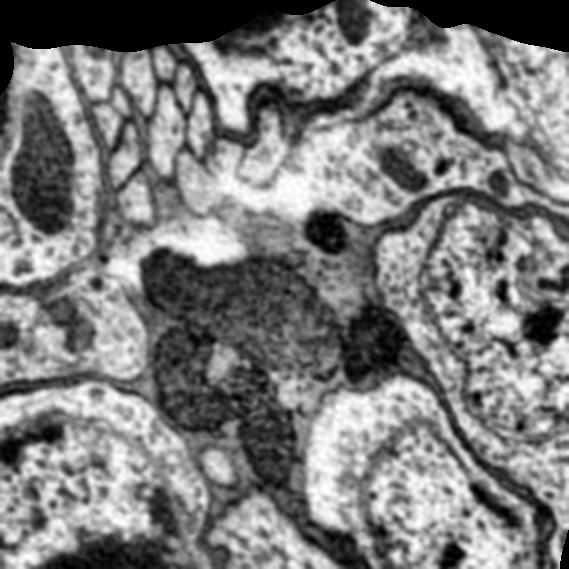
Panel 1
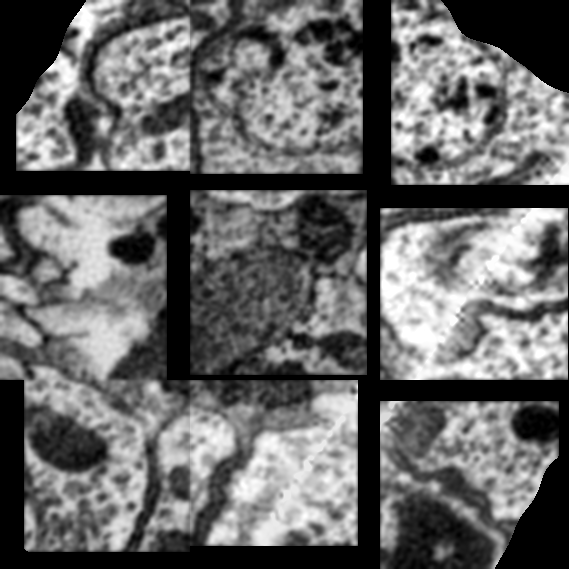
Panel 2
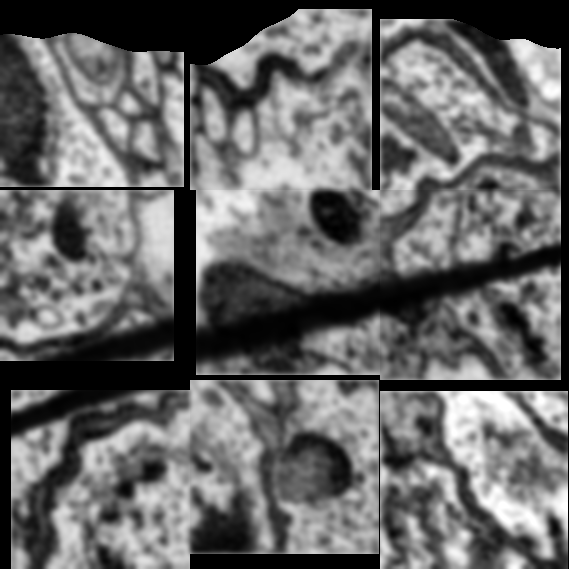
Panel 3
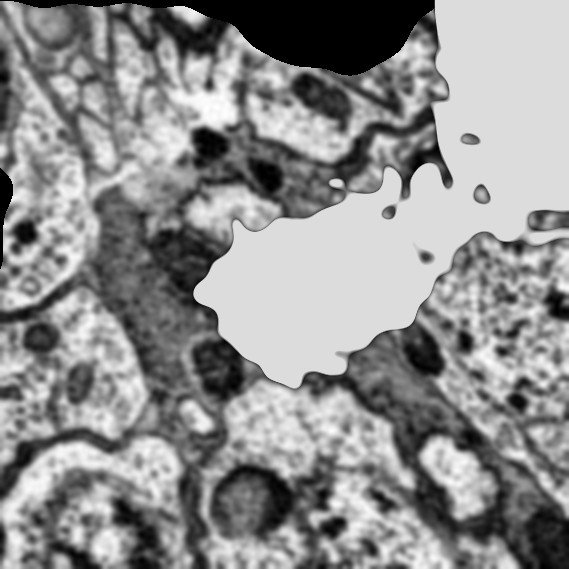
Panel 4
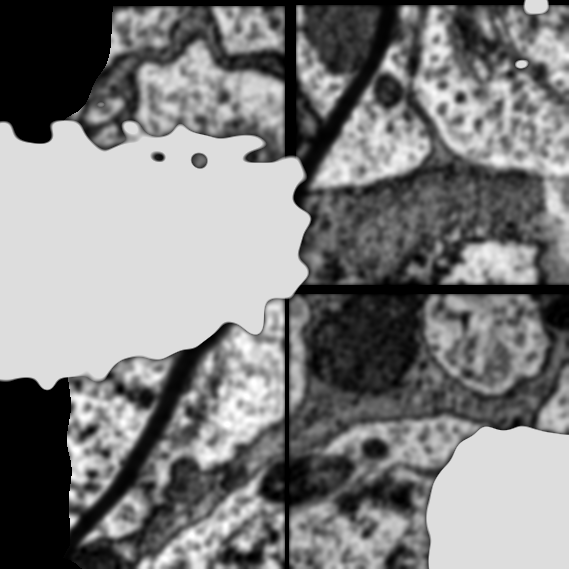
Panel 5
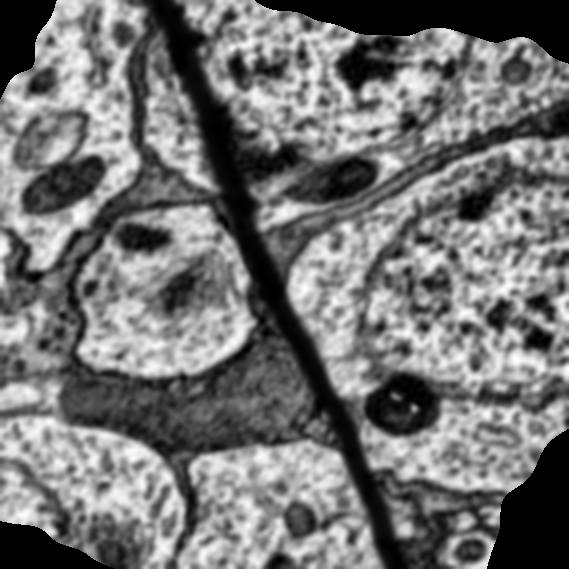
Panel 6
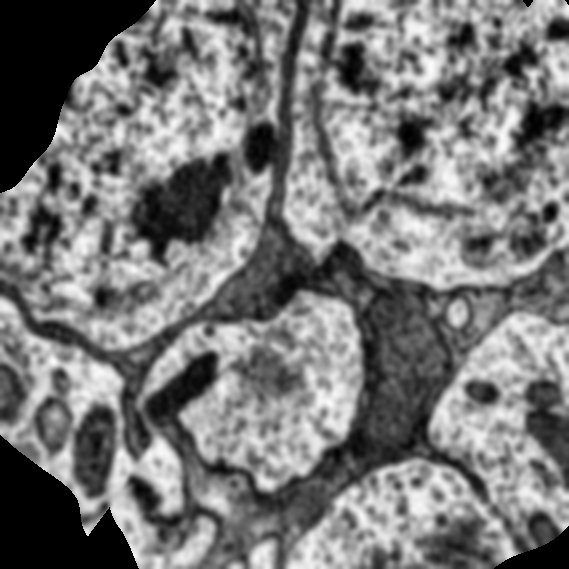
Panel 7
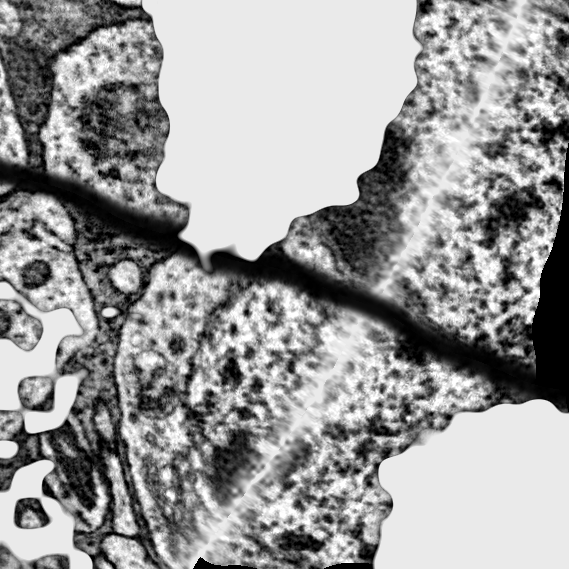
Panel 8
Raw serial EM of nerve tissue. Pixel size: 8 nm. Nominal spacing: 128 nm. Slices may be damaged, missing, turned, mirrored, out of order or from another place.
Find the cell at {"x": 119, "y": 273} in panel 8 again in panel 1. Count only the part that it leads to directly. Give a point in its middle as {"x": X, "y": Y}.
{"x": 219, "y": 470}

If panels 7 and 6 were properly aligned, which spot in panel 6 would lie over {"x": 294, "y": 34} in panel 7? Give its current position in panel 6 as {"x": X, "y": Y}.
{"x": 463, "y": 142}

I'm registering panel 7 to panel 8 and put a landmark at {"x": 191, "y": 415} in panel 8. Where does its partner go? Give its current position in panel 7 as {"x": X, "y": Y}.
{"x": 522, "y": 192}

